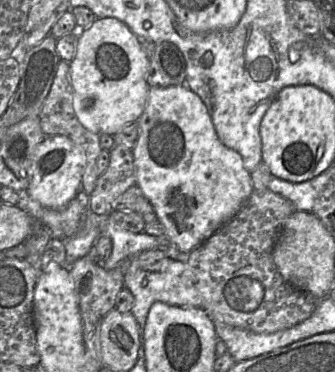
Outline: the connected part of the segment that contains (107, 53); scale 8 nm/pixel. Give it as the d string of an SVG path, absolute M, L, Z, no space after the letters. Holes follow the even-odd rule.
M97 18L93 23L85 29L79 29L77 31L77 47L75 51L75 56L71 62L69 62L69 72L71 78L71 85L73 88L73 108L74 112L79 120L79 122L85 127L87 130L101 135L101 134L108 134L108 135L115 135L121 129L123 129L126 125L138 121L139 117L141 116L148 97L149 88L150 86L147 83L147 72L149 68L149 58L145 55L140 39L127 27L126 24L119 21L116 18ZM86 99L90 99L93 101L93 104L90 108L83 108L83 101Z

